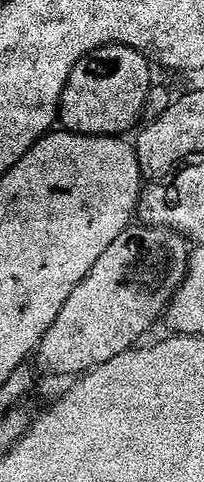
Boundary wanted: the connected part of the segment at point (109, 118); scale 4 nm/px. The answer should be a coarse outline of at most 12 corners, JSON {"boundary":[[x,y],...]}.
{"boundary":[[86,55],[62,94],[73,135],[122,137],[144,119],[146,56]]}

